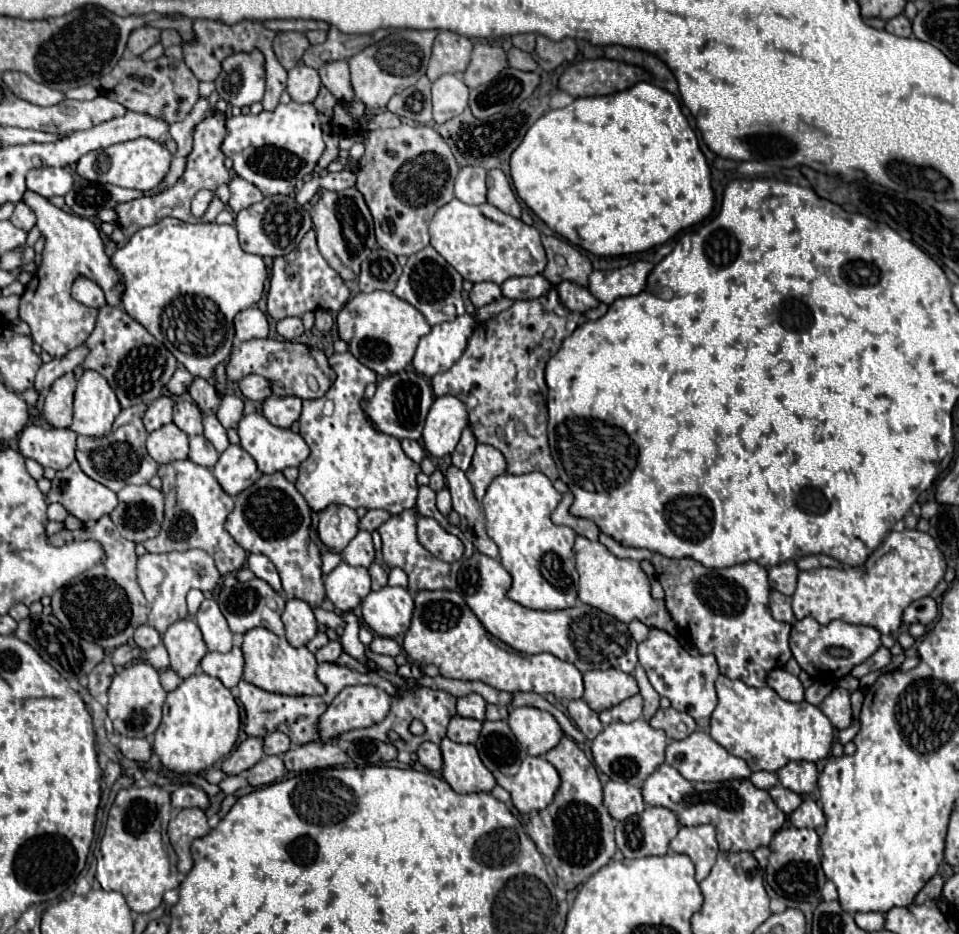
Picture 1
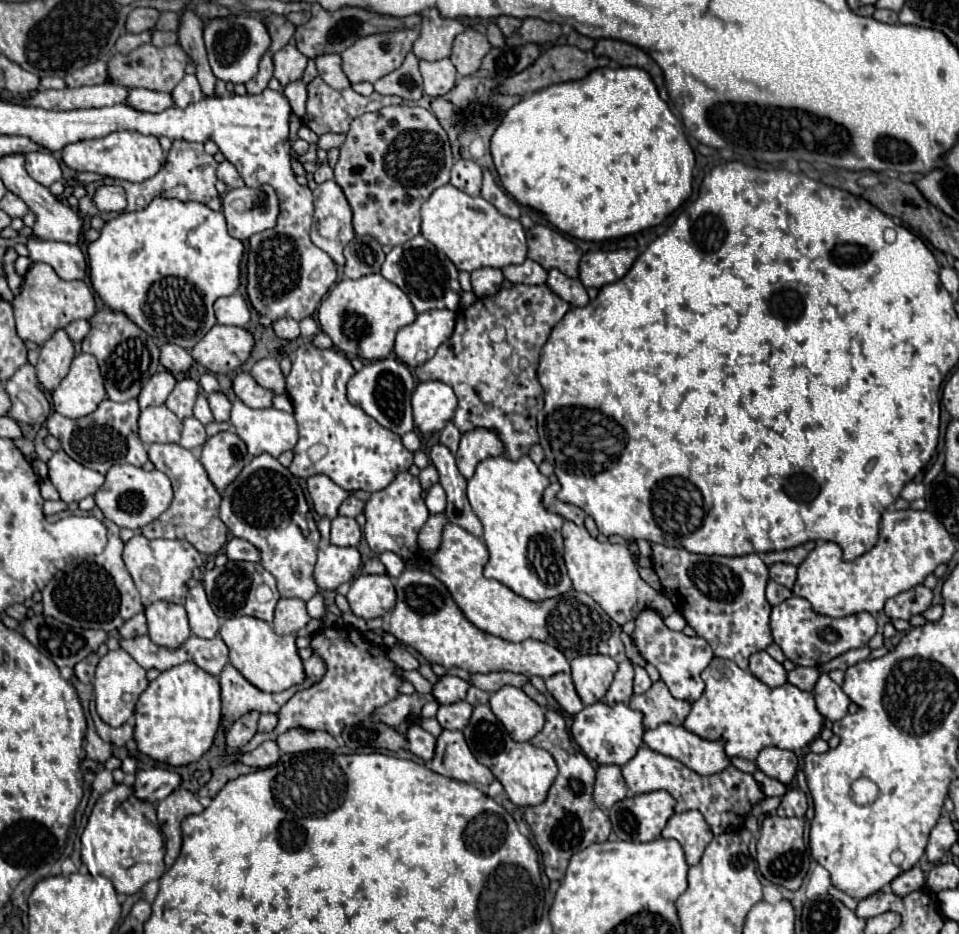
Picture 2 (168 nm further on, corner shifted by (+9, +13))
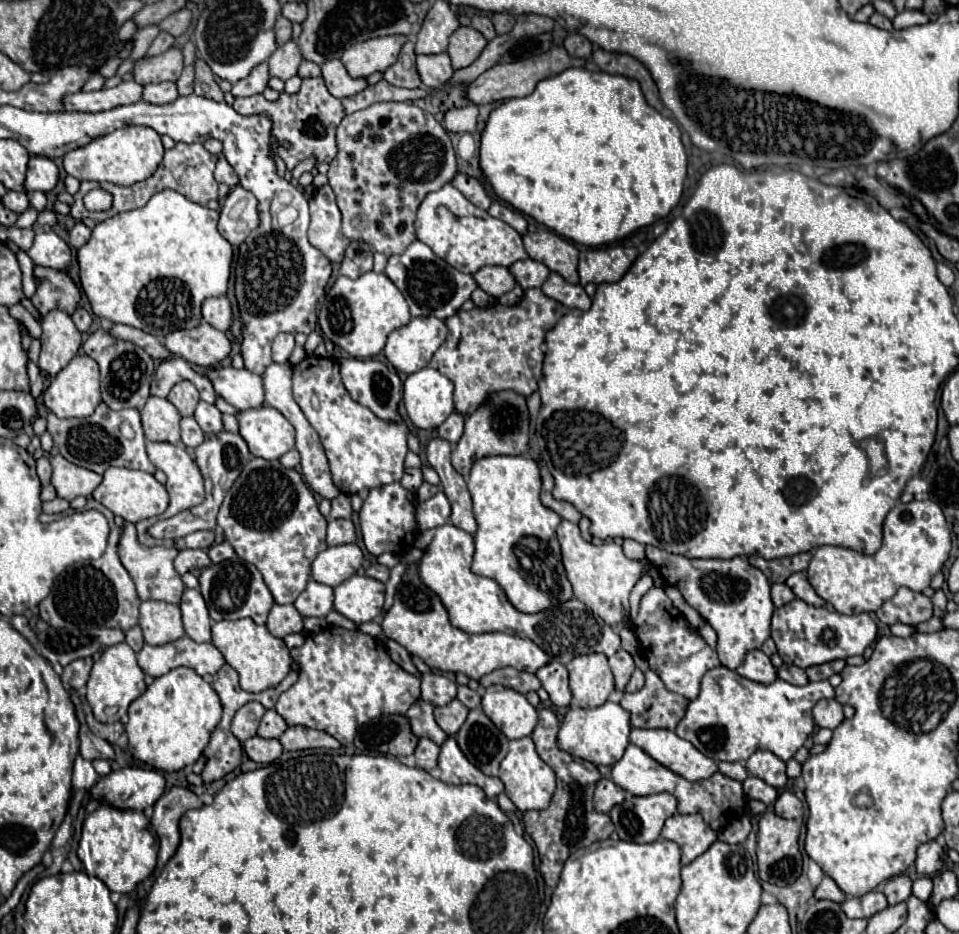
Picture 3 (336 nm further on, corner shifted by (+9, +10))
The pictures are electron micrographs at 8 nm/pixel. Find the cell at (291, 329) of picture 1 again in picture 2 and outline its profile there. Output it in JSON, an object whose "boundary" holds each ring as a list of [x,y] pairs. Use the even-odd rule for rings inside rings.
{"boundary":[[[282,317],[274,323],[274,331],[278,337],[284,337],[284,339],[296,339],[300,335],[300,327],[298,327],[298,321],[290,319],[290,317]]]}

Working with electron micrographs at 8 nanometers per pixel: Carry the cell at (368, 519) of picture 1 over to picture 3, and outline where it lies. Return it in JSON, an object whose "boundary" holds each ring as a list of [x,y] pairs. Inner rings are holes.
{"boundary":[[[338,494],[336,498],[332,498],[332,512],[330,518],[350,518],[352,516],[352,506],[350,506],[350,498],[346,494]]]}

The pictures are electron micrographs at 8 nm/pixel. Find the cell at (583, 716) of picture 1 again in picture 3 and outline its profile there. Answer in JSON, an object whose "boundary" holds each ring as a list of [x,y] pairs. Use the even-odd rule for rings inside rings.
{"boundary":[[[548,662],[542,666],[536,676],[540,678],[544,690],[550,694],[550,700],[556,706],[568,706],[570,704],[570,690],[568,690],[568,670],[560,662]]]}

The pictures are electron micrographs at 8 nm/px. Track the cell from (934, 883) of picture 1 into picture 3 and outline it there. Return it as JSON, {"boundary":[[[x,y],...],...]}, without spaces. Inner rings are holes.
{"boundary":[[[900,874],[900,876],[894,876],[886,882],[884,886],[884,896],[888,900],[888,906],[894,906],[898,902],[904,902],[908,900],[908,896],[912,894],[912,880],[906,876],[906,874]]]}

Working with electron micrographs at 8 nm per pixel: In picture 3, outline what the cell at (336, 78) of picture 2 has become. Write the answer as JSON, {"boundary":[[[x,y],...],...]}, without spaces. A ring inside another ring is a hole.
{"boundary":[[[328,60],[322,64],[322,78],[326,80],[330,94],[336,98],[354,96],[368,86],[366,78],[352,78],[340,60]]]}

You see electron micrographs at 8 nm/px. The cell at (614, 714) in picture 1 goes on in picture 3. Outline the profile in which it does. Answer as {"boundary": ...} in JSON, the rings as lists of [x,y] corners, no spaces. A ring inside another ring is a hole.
{"boundary":[[[618,650],[614,656],[608,658],[608,664],[612,668],[612,674],[614,674],[614,680],[616,680],[616,688],[618,690],[624,690],[624,686],[628,684],[632,672],[634,672],[634,660],[632,656],[626,652],[626,650]]]}

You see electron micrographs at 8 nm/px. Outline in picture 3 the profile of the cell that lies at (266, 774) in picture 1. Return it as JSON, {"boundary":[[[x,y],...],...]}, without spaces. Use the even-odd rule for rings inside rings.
{"boundary":[[[252,736],[242,746],[244,746],[244,752],[248,754],[248,758],[252,758],[258,764],[270,764],[282,754],[280,740],[266,740],[260,736]]]}

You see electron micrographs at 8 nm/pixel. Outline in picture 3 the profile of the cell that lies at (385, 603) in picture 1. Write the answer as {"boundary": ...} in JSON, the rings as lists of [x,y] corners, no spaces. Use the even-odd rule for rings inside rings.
{"boundary":[[[354,574],[334,588],[334,610],[352,620],[356,626],[374,620],[384,606],[384,584],[366,576]]]}

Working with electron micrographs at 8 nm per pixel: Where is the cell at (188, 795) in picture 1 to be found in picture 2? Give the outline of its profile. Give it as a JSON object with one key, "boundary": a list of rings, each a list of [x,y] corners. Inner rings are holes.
{"boundary":[[[140,769],[136,773],[136,783],[134,783],[134,795],[138,799],[144,799],[148,803],[158,803],[166,799],[170,793],[174,793],[182,783],[182,777],[176,771],[170,769]]]}

